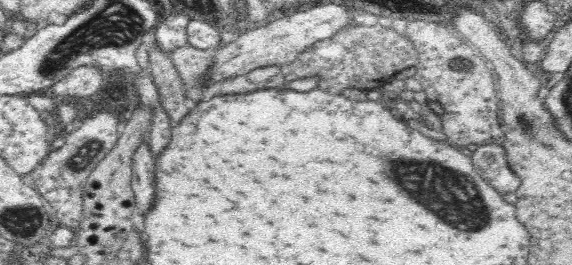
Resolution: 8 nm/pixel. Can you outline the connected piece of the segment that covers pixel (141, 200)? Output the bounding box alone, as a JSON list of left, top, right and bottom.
[131,139,155,215]

